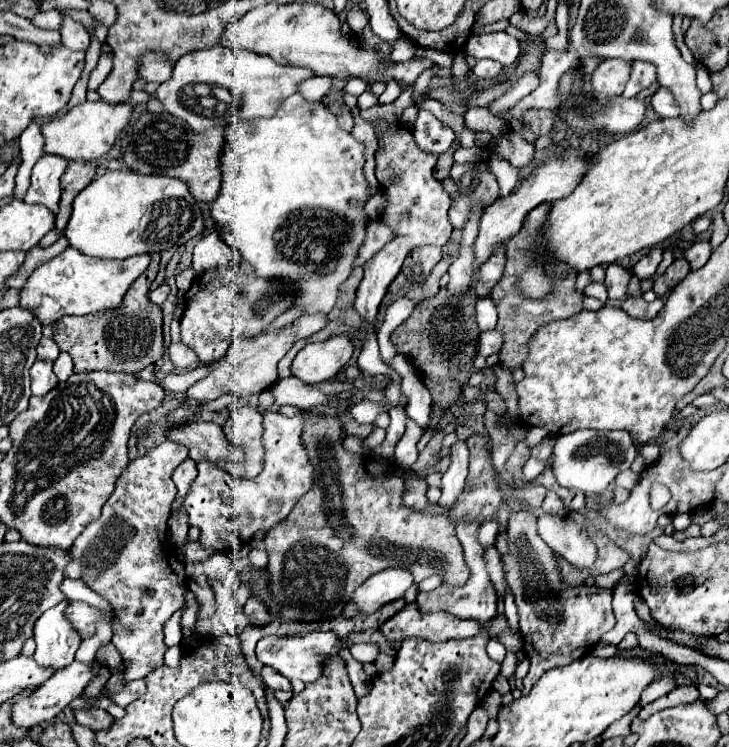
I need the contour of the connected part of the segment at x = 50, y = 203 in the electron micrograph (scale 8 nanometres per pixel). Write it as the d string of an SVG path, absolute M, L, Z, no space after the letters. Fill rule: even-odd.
M42 155L30 177L30 189L24 197L26 203L40 203L58 211L58 199L60 199L60 175L64 173L68 165L68 159L56 157L56 155Z

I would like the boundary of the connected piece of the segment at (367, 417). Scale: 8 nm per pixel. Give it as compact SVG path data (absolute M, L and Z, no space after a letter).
M360 401L356 405L350 407L350 413L354 415L354 419L360 423L360 425L368 425L368 423L374 423L374 419L386 411L382 405L378 403L372 403L372 401Z

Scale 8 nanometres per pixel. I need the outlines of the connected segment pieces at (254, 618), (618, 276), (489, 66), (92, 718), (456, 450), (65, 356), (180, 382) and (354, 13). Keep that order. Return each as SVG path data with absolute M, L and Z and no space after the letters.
M250 597L250 599L246 601L244 613L248 615L250 623L254 623L254 625L266 625L266 623L272 619L270 613L268 613L268 609L264 609L264 603L258 601L256 597Z
M608 265L606 267L606 289L608 289L608 299L622 299L628 293L632 273L622 267L622 265Z
M480 59L476 61L472 73L478 77L478 79L496 79L500 73L502 73L502 65L492 61L492 59Z
M80 709L74 713L76 715L76 721L84 727L90 727L92 731L104 731L104 729L110 729L110 725L116 721L108 711L104 709Z
M456 441L452 445L452 463L448 471L442 475L442 497L440 507L452 509L456 505L456 499L464 491L464 481L468 475L468 449L464 441Z
M60 352L53 365L53 371L58 377L58 381L66 381L66 379L68 379L68 377L74 373L73 367L74 365L70 355L66 352Z
M202 365L196 369L197 370L183 374L169 374L165 380L163 380L165 389L173 392L186 393L189 387L205 378L210 372L209 365Z
M356 7L348 11L348 25L350 25L350 29L352 29L354 35L358 35L364 29L366 23L368 23L368 15L364 11L360 11Z

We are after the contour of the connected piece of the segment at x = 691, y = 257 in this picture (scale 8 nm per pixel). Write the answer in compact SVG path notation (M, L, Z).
M700 241L700 243L694 243L690 249L686 249L684 257L688 259L690 269L700 269L710 259L710 253L712 253L710 251L710 243L708 241Z

